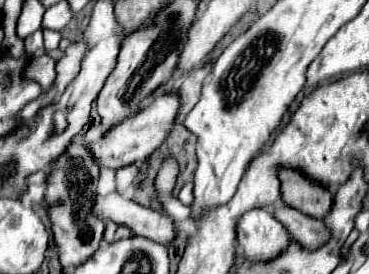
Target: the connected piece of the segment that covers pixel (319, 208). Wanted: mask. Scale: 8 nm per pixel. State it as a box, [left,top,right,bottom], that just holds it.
[278,167,332,219]

